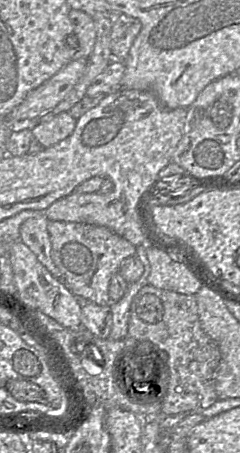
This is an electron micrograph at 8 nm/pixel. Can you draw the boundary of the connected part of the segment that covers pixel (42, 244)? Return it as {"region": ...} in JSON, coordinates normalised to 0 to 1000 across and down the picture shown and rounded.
{"region":[[[183,470],[113,483],[83,499],[83,532],[150,563],[158,576],[229,614],[254,618],[254,600],[213,567],[213,534],[196,508],[200,488]]]}

